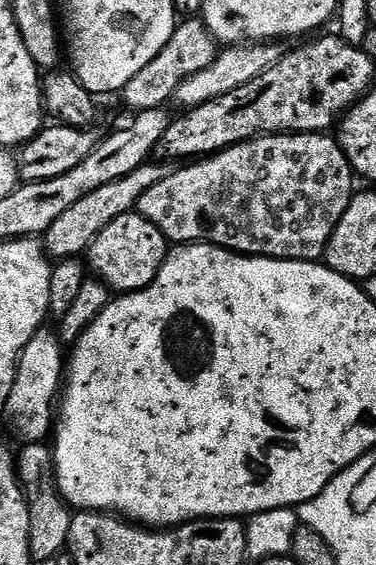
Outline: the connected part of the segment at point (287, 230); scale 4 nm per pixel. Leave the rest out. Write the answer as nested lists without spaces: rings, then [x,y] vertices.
[[[324,132],[315,134],[266,134],[259,138],[252,138],[248,142],[239,142],[236,146],[227,146],[225,150],[219,150],[217,154],[205,156],[199,160],[189,161],[181,168],[173,169],[166,180],[158,180],[154,188],[150,188],[136,202],[136,210],[145,218],[150,220],[161,230],[172,244],[191,244],[193,242],[211,242],[213,246],[220,246],[224,250],[233,250],[235,254],[246,254],[257,258],[291,258],[306,262],[317,261],[323,255],[324,249],[335,230],[335,226],[342,220],[347,205],[350,204],[354,193],[352,178],[354,171],[335,137]]]

